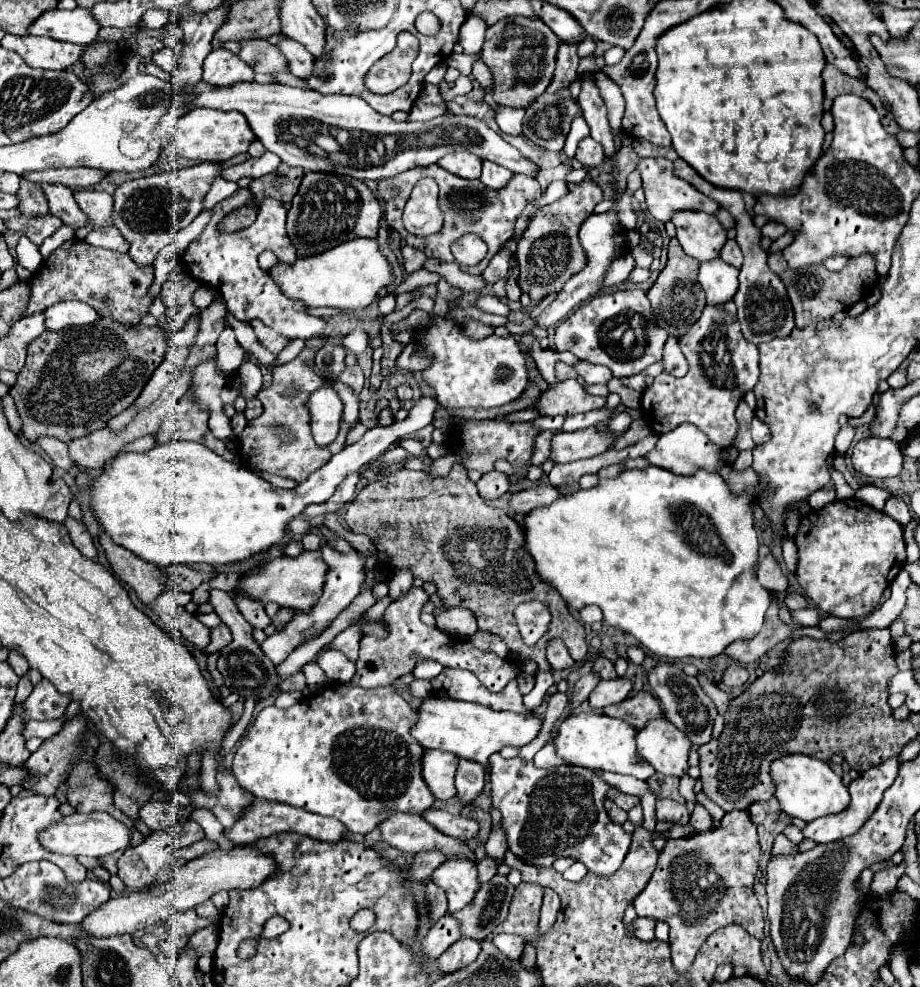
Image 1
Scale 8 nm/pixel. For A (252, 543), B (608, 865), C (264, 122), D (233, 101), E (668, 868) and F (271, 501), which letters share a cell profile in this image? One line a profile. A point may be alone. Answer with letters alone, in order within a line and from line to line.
A F
B
C D
E

